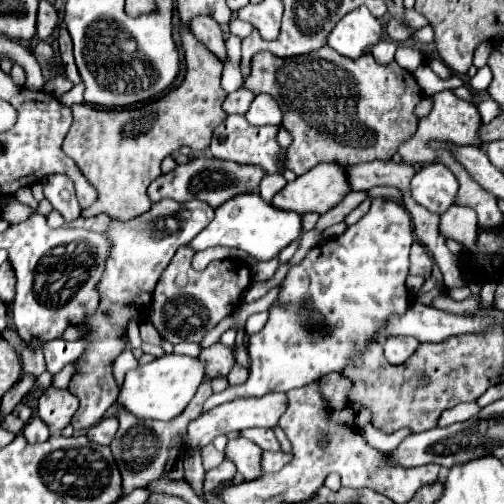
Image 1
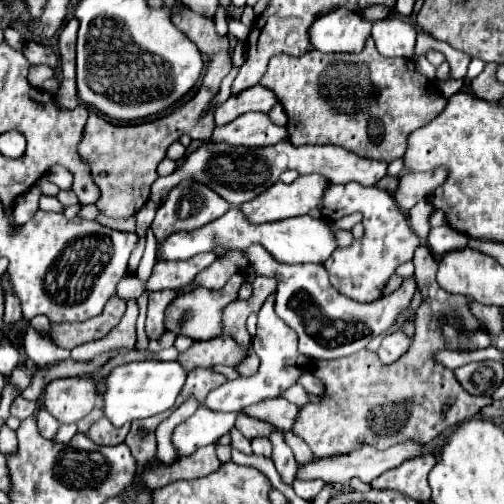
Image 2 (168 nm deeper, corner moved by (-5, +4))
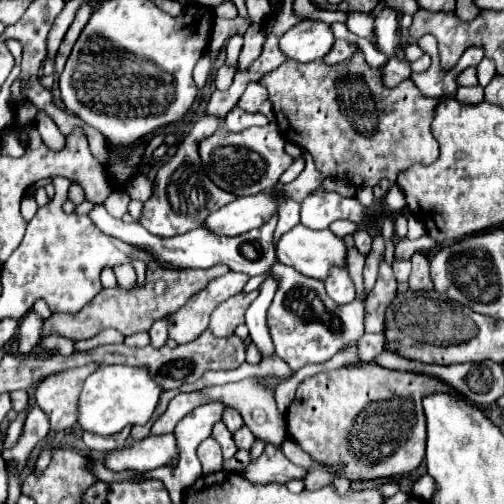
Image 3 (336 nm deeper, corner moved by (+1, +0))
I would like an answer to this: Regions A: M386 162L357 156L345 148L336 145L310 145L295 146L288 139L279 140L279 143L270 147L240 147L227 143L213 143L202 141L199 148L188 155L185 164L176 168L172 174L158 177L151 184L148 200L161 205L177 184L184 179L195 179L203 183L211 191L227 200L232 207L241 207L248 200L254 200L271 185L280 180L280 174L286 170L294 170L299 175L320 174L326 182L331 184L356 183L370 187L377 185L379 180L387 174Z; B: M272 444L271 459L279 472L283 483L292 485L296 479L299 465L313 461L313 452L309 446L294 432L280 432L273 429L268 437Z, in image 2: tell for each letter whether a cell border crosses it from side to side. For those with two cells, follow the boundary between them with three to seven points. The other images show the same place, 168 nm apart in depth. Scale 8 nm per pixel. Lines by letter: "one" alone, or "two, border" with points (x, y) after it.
A: one
B: two, border (284, 433), (283, 439), (290, 447), (294, 459), (299, 464)

